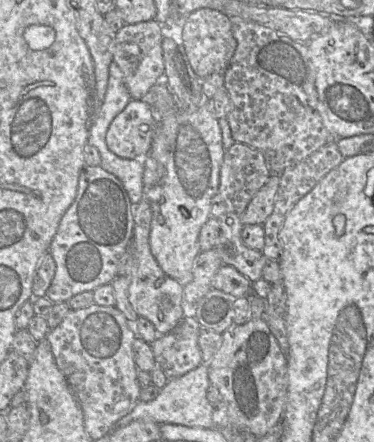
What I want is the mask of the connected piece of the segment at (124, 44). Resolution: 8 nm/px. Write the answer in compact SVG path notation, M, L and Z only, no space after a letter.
M156 19L125 24L115 32L112 60L120 68L132 99L141 99L156 82L162 80L164 73L162 38L164 35L165 27Z

